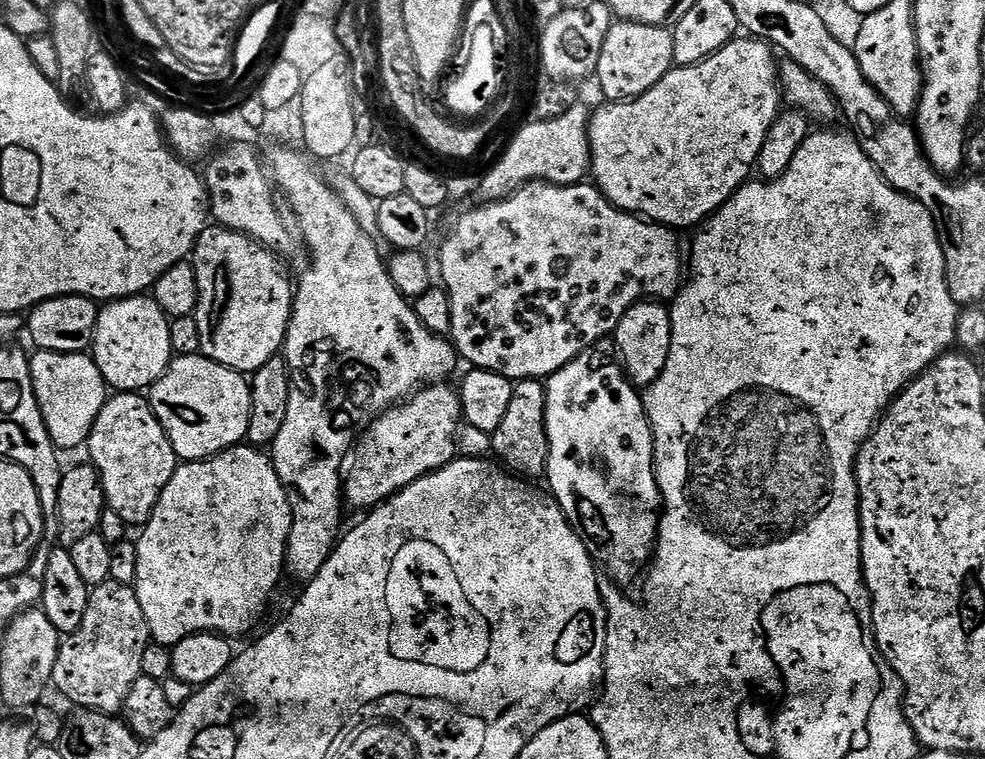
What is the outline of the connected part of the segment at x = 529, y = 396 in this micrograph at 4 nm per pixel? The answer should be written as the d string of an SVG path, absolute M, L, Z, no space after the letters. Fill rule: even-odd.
M518 380L512 385L510 407L498 430L491 433L492 452L507 471L520 478L543 477L548 471L548 435L546 434L547 387L540 380Z

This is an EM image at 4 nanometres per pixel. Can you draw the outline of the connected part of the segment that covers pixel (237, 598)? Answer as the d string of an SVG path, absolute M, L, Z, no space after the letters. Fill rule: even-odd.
M237 446L219 452L208 460L184 462L177 467L170 482L166 482L166 490L162 490L152 516L147 524L143 525L144 540L135 541L138 550L138 574L134 587L138 602L142 602L142 614L146 614L149 637L155 643L171 646L182 642L182 638L199 632L215 632L229 638L237 638L236 636L250 631L259 622L260 615L263 614L264 607L267 606L268 599L271 598L272 591L280 580L280 575L285 575L288 535L292 529L292 507L288 501L288 492L284 488L284 483L278 478L276 467L265 453L263 456L260 452L263 451L256 446Z

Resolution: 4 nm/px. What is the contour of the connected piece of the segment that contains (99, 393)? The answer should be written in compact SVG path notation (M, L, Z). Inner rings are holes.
M42 352L31 353L32 385L42 418L46 422L48 436L57 449L80 448L88 443L94 422L108 401L110 389L105 384L91 355L83 352Z

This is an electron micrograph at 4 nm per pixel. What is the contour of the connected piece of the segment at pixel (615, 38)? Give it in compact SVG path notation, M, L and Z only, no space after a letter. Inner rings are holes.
M620 20L612 23L606 42L602 42L602 55L598 57L594 80L600 83L605 101L623 102L646 94L667 72L672 71L675 64L671 27Z

